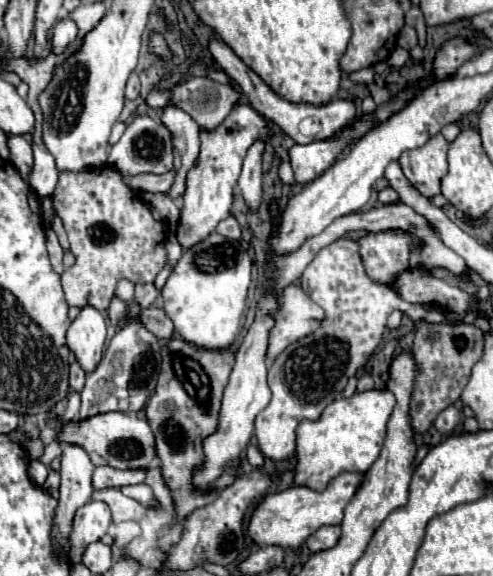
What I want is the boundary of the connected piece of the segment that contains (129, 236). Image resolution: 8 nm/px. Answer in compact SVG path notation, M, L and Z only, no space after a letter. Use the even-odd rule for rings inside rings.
M100 167L92 171L78 171L78 173L62 171L58 177L58 185L52 193L52 201L68 233L70 251L76 257L76 265L72 265L62 273L62 287L64 287L68 305L78 309L90 305L98 311L106 311L118 279L124 277L124 279L130 279L132 283L152 283L156 279L158 271L166 263L166 247L164 247L166 237L164 237L162 223L152 219L152 213L142 203L140 195L122 183L120 173L116 169Z

